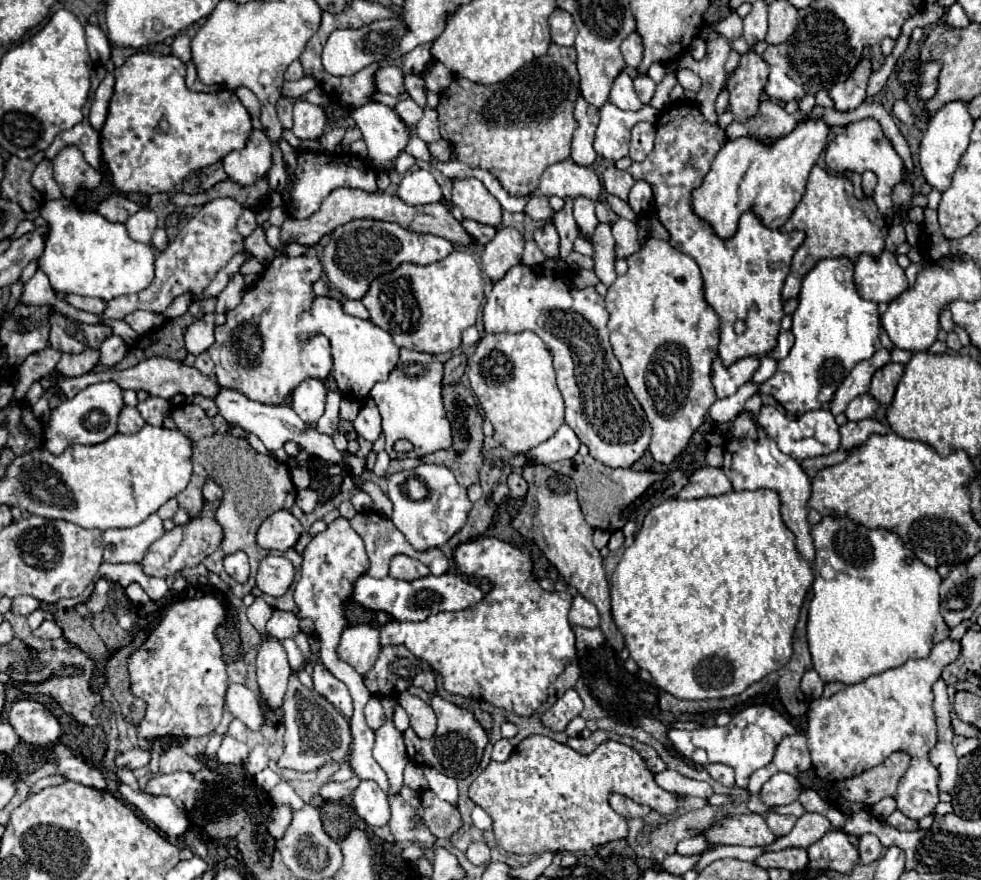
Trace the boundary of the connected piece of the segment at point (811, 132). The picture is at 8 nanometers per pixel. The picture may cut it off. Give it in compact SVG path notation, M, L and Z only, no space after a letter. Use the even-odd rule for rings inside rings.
M801 120L789 134L765 144L761 138L741 136L727 140L719 150L701 188L693 190L693 210L713 226L721 238L733 236L739 216L753 210L769 228L779 228L799 204L811 168L827 146L829 124L823 120Z

